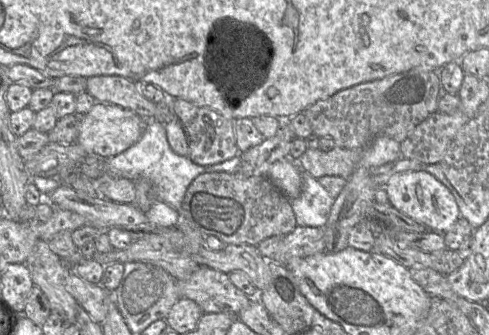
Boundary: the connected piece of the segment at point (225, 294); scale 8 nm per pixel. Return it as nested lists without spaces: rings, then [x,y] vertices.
[[[200,266],[189,278],[178,280],[178,292],[181,298],[194,300],[204,313],[239,314],[251,300],[232,283],[228,274],[207,266]]]

